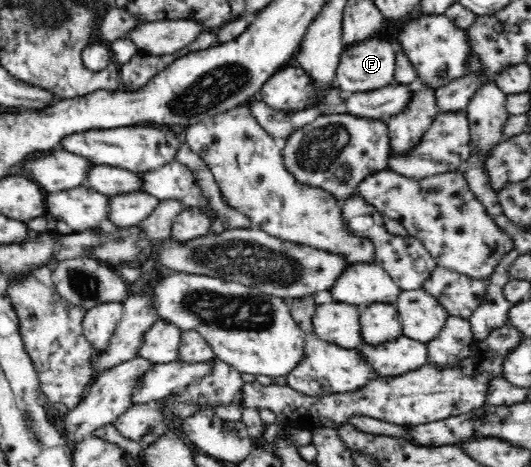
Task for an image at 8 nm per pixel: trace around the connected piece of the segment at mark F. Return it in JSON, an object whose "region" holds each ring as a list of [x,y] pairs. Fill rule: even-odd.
{"region":[[[378,35],[363,42],[347,44],[342,52],[337,67],[337,84],[345,92],[369,92],[381,86],[389,86],[393,82],[396,68],[396,52],[391,38]]]}

